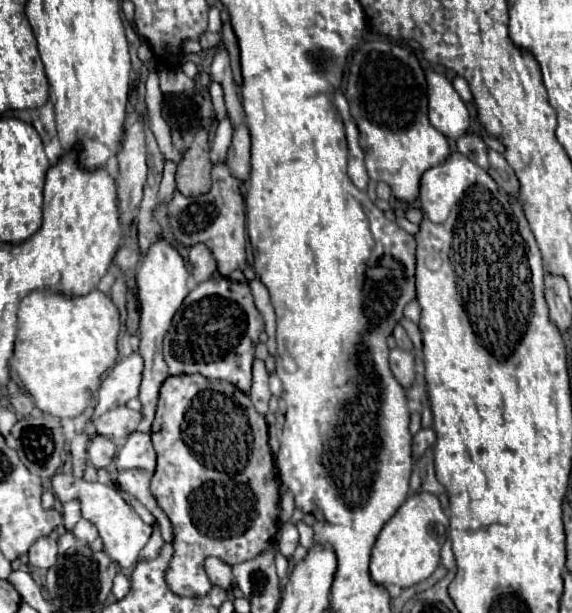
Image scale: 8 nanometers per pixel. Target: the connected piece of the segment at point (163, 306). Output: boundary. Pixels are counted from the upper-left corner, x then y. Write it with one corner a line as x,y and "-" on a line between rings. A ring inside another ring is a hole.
159,236
157,242
151,244
149,252
145,254
143,262
137,268
137,288
139,288
139,304
141,304
141,344
139,344
139,354
145,358
145,370
143,370
143,382
141,382
141,394
139,400
143,404
141,408
141,422
137,426
137,430
141,432
149,432
151,424
153,424
153,416
155,416
155,408
157,408
157,396
159,396
159,388
163,384
163,380
169,376
167,372
167,364
163,362
163,354
161,354
161,342
163,336
172,324
175,312
179,310
179,306
183,304
185,296
189,294
187,288
187,278
191,276
183,256
177,252
177,248
171,244
171,240

